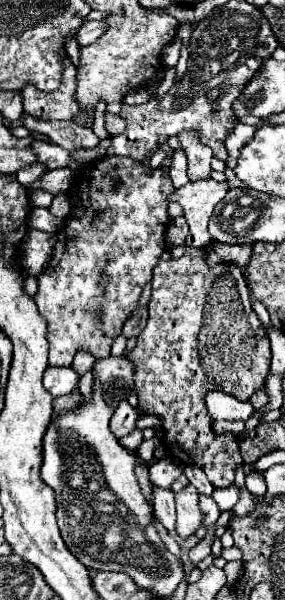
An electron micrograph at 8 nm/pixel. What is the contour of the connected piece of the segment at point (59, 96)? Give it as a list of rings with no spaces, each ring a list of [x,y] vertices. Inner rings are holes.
[[[65,55],[65,73],[59,91],[55,93],[41,93],[33,85],[21,91],[25,113],[37,119],[57,119],[57,121],[71,121],[81,111],[77,101],[73,101],[73,93],[77,91],[77,69],[71,65],[69,57]]]

